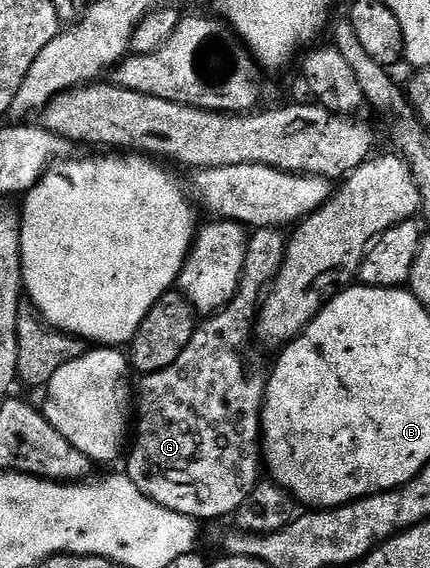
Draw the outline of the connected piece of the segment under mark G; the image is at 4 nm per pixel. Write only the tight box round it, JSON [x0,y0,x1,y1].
[127,227,287,521]

